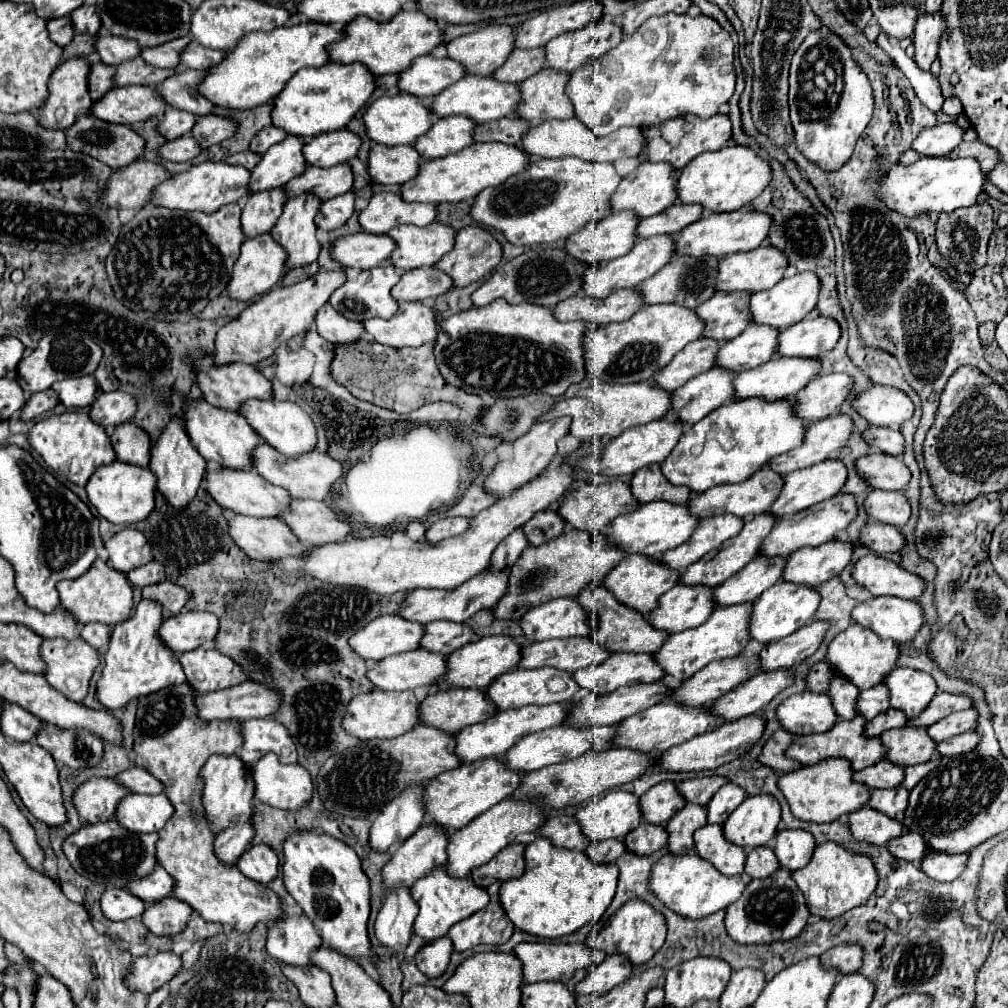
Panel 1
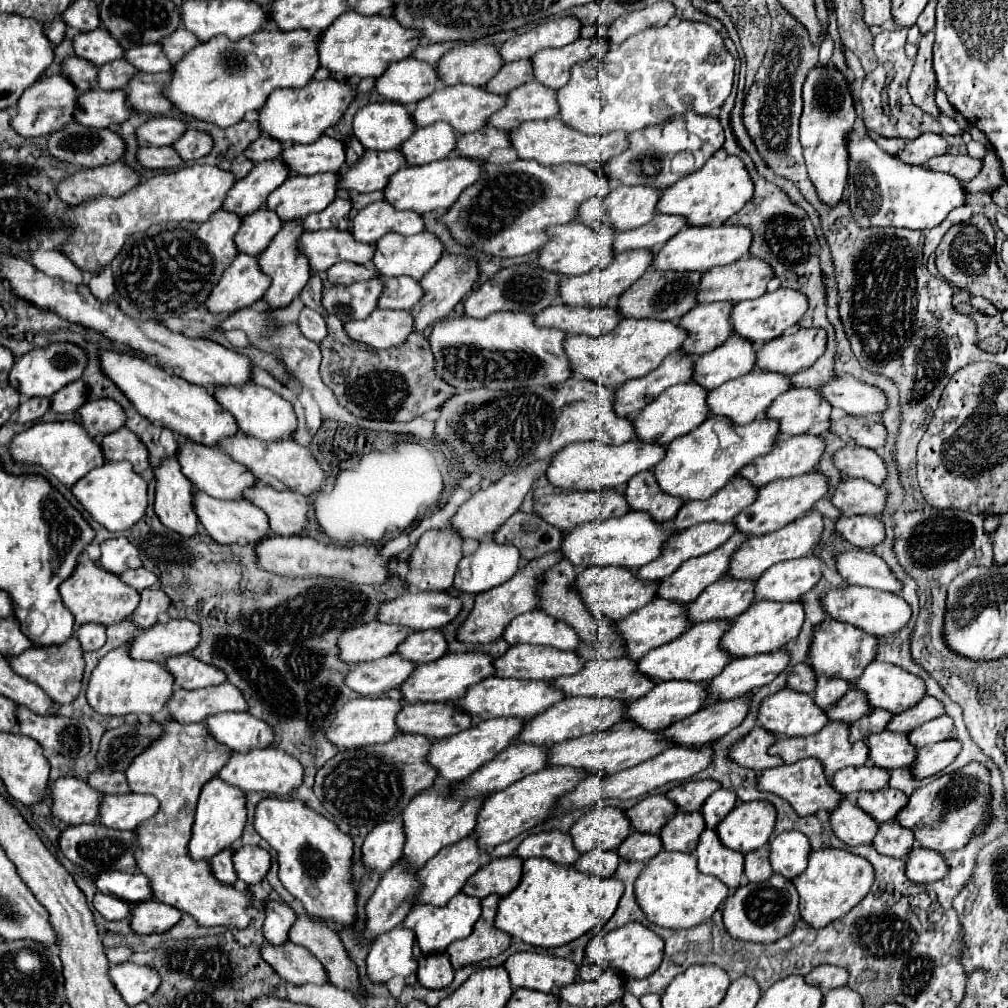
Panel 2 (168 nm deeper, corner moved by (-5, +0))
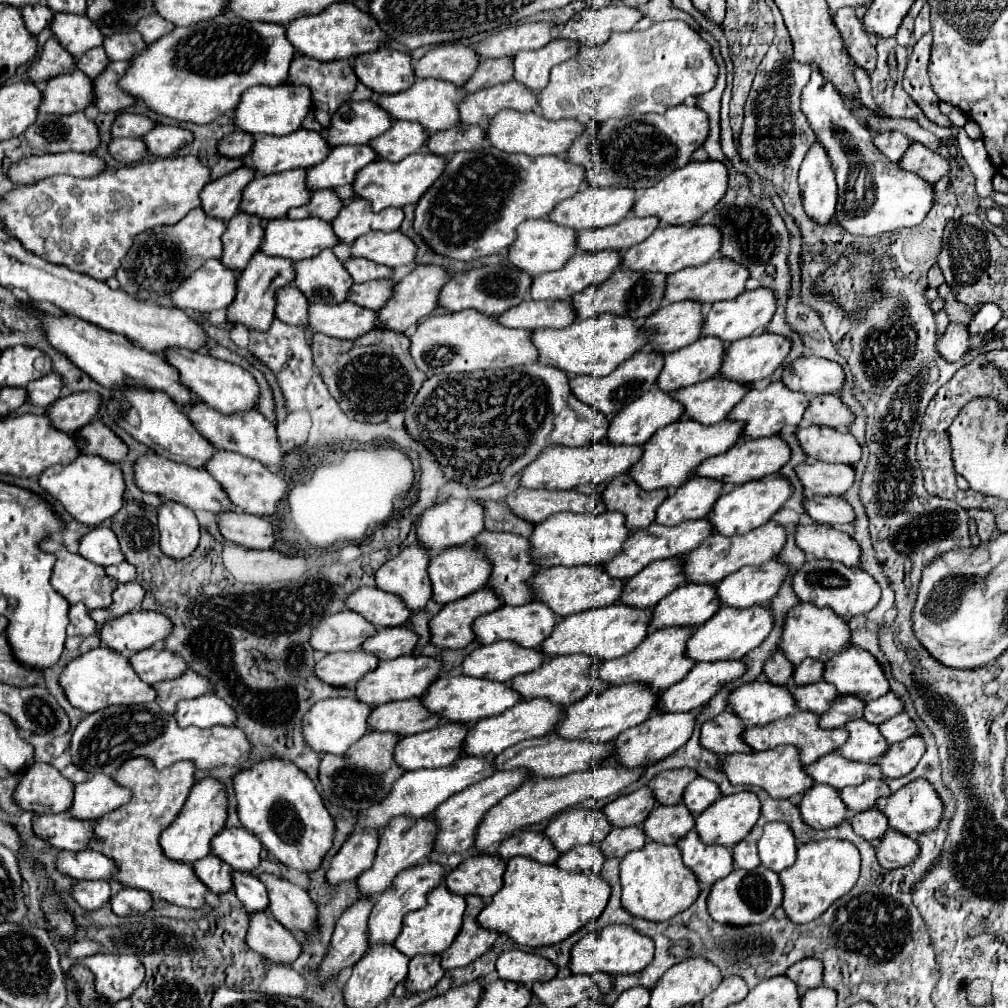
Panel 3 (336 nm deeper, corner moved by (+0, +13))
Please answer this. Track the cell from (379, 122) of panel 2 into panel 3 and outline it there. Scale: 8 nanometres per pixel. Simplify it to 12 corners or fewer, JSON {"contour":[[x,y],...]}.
{"contour":[[374,100],[336,112],[330,146],[368,144],[388,132],[392,116]]}

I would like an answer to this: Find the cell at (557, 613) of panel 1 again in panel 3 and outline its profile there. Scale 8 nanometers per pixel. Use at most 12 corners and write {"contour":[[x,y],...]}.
{"contour":[[542,602],[502,606],[474,622],[482,644],[540,648],[556,614]]}

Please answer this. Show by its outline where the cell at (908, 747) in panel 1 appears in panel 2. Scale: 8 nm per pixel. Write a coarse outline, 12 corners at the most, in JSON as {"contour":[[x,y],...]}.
{"contour":[[905,733],[867,737],[869,761],[881,769],[911,767],[917,749]]}

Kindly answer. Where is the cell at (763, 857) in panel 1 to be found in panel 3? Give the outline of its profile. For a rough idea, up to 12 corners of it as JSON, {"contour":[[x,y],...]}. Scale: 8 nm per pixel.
{"contour":[[738,842],[732,850],[738,868],[760,866],[756,842]]}

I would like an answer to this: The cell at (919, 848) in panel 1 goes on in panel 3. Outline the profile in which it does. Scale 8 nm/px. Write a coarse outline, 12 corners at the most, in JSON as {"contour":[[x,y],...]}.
{"contour":[[878,808],[850,818],[856,834],[868,842],[890,830],[888,816]]}

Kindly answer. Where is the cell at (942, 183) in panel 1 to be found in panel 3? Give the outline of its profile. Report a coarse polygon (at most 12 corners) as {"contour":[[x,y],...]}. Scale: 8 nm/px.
{"contour":[[818,68],[802,112],[836,172],[858,236],[916,226],[934,188],[874,146]]}

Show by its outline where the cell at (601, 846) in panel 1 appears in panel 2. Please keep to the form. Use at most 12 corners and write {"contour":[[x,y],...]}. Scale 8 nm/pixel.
{"contour":[[589,851],[575,861],[587,875],[611,877],[619,865],[615,851]]}

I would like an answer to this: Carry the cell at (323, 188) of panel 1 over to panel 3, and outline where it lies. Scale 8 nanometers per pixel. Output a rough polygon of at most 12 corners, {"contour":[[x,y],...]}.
{"contour":[[306,170],[254,178],[240,210],[272,220],[308,204]]}

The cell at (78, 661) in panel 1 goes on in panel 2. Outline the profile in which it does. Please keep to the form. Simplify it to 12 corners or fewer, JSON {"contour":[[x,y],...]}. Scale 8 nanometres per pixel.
{"contour":[[59,647],[5,657],[11,669],[65,705],[81,691],[83,651]]}

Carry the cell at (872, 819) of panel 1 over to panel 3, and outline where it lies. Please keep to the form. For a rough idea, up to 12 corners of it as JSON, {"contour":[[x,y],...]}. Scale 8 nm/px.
{"contour":[[814,784],[800,802],[816,830],[842,824],[848,806],[828,784]]}

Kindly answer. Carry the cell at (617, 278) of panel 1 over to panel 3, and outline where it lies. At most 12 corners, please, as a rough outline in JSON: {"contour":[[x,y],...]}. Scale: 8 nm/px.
{"contour":[[578,250],[532,280],[532,300],[570,300],[606,282],[622,252]]}

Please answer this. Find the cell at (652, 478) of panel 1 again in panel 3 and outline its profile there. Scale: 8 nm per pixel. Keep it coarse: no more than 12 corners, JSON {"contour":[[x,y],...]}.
{"contour":[[628,472],[602,492],[628,528],[648,528],[666,490],[642,490]]}

